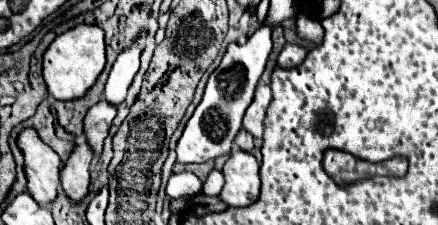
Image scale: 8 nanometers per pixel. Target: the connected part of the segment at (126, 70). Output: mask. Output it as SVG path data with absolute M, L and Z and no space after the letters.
M131 44L127 50L123 50L117 56L105 84L105 100L109 104L121 104L125 100L127 90L139 70L139 56L141 50L137 44Z

